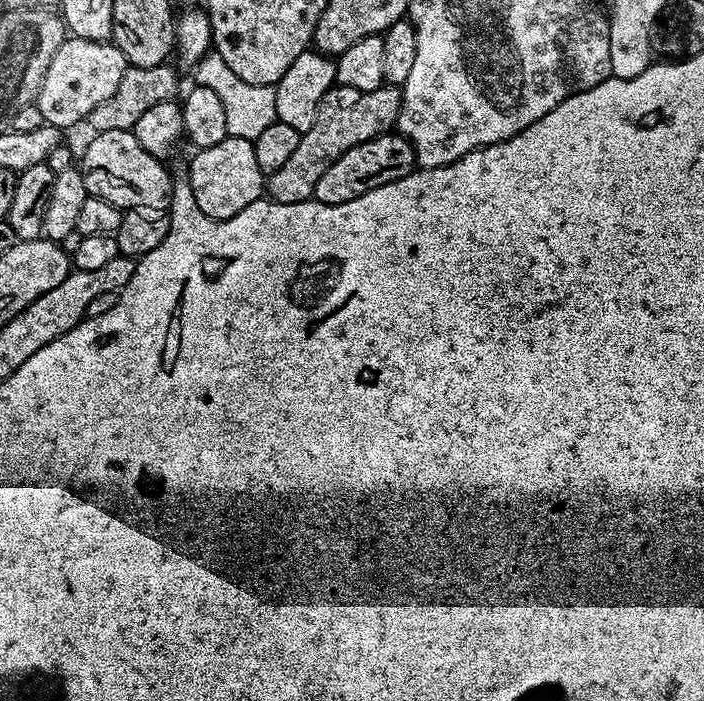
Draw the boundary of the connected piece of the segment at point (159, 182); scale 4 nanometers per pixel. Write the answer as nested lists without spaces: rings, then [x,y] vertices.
[[[106,130],[97,132],[91,137],[93,140],[84,148],[84,157],[79,157],[78,167],[82,178],[86,182],[88,195],[97,196],[122,210],[133,208],[134,206],[158,206],[167,209],[172,195],[173,177],[168,177],[165,165],[154,154],[146,154],[142,150],[142,145],[138,143],[138,138],[134,138],[131,130]]]

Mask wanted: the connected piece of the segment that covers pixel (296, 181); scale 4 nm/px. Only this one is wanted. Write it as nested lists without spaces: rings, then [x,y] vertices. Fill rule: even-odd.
[[[334,86],[322,98],[318,106],[316,124],[300,133],[294,155],[279,170],[267,177],[266,192],[280,204],[297,204],[315,197],[318,178],[354,146],[370,142],[370,138],[384,136],[396,127],[396,119],[402,110],[402,91],[396,86],[385,86],[378,90],[363,92],[353,88]]]

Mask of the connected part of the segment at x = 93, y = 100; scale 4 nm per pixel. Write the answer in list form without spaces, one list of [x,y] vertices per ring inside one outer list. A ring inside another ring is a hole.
[[[77,36],[64,39],[62,46],[58,46],[58,54],[54,54],[54,58],[50,58],[50,66],[46,66],[46,78],[42,78],[42,86],[34,101],[38,110],[42,110],[45,124],[52,124],[58,129],[67,130],[67,128],[74,127],[79,120],[80,123],[87,121],[90,110],[94,110],[94,106],[106,102],[106,98],[110,98],[114,94],[114,90],[118,90],[118,82],[122,82],[122,74],[126,74],[129,67],[122,50],[118,50],[111,42],[83,40]]]

